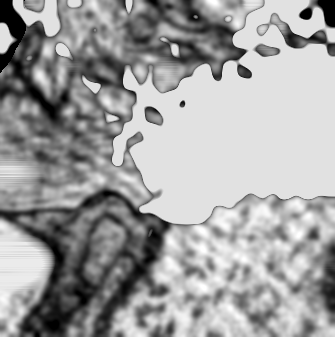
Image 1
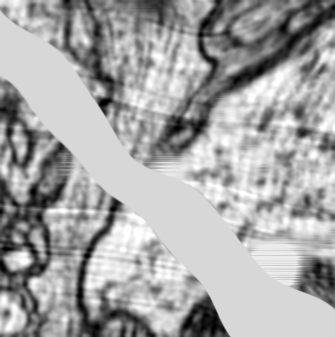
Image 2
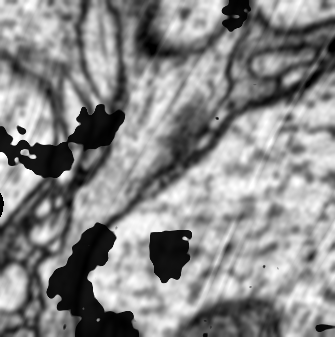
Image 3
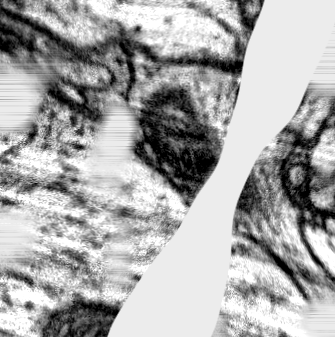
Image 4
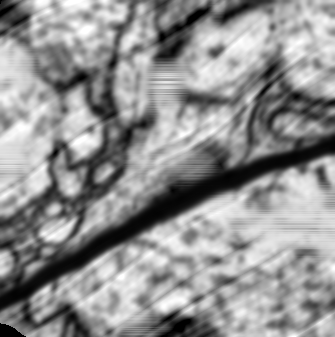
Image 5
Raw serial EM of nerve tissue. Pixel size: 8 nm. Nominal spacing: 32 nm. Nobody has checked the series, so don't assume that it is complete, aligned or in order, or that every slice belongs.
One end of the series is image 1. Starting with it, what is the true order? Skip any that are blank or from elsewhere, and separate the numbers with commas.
1, 2, 3, 5, 4

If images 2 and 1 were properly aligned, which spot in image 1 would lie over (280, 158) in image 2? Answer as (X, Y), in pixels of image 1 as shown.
(223, 285)

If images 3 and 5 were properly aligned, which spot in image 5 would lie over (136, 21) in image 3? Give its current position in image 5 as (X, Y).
(173, 48)

